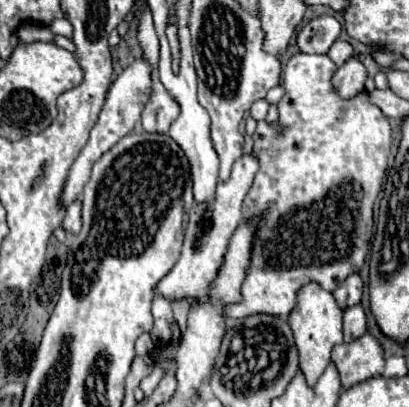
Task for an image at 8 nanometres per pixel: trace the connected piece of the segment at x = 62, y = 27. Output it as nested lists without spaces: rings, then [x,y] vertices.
[[[58,19],[58,21],[54,21],[54,23],[50,25],[50,29],[52,29],[54,35],[62,35],[62,37],[66,37],[66,39],[72,39],[72,23],[70,23],[68,19]]]

